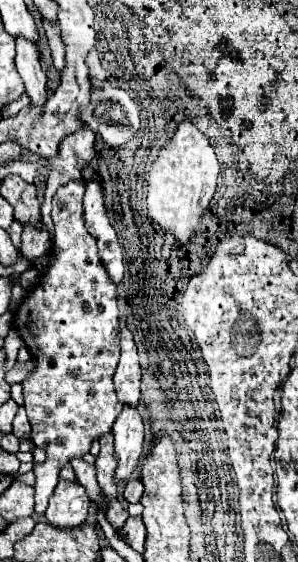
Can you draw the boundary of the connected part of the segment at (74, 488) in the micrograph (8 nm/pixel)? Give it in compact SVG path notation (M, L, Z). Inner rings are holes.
M59 480L53 496L49 498L45 518L57 528L75 528L85 522L89 504L91 500L81 484Z

